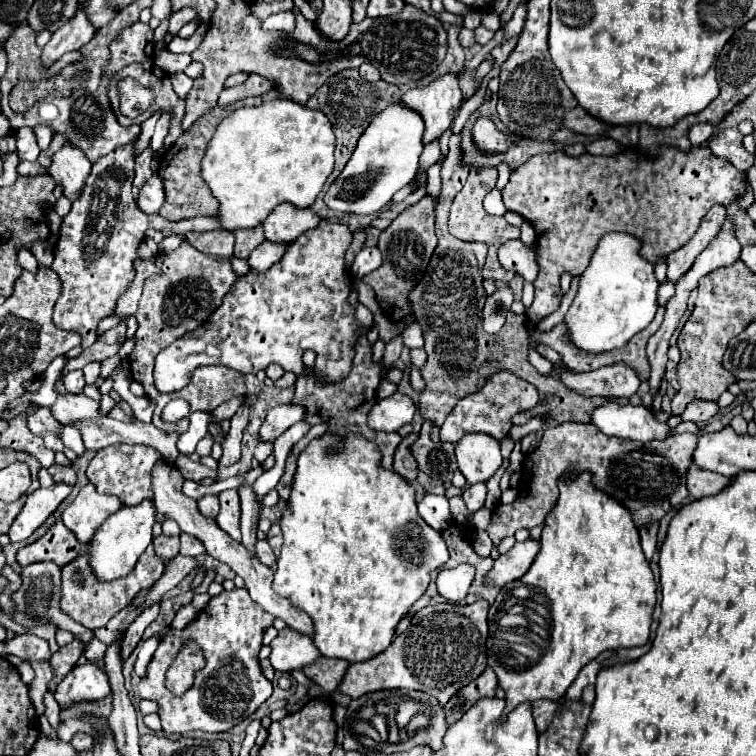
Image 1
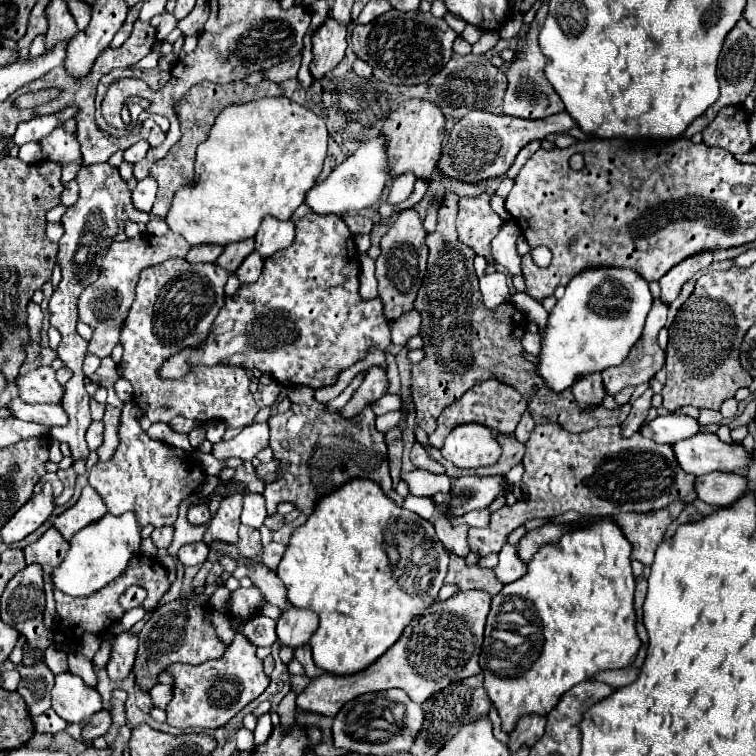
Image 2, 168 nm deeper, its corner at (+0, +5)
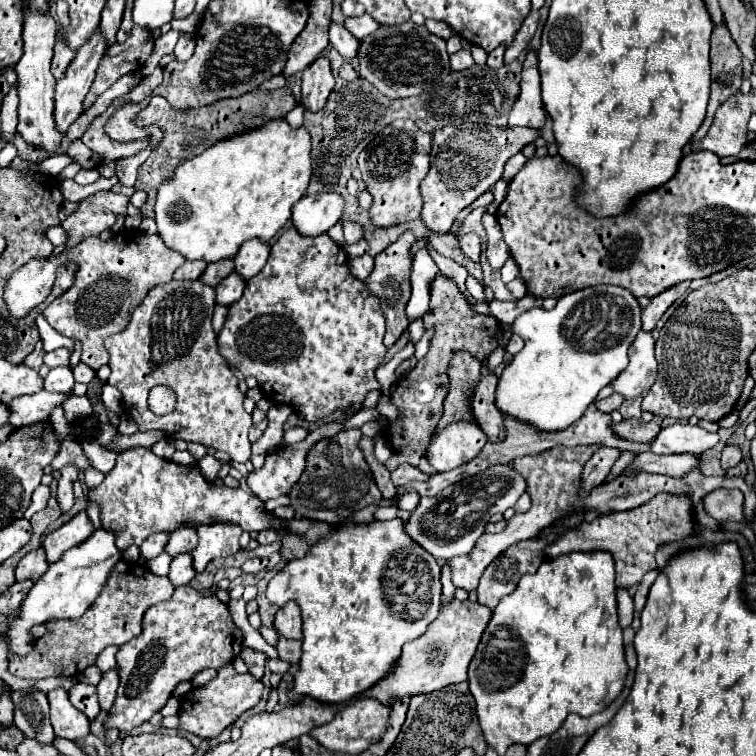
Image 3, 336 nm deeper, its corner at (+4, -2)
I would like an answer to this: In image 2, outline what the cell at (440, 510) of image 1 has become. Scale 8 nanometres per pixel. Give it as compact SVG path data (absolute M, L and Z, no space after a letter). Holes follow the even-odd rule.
M407 495L401 507L403 507L403 509L409 509L409 511L413 511L413 513L417 513L417 515L421 515L423 519L431 519L431 515L435 513L435 505L433 505L433 501L431 501L429 497Z

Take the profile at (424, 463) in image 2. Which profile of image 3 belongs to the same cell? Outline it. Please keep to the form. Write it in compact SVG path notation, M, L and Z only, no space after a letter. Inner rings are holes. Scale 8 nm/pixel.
M401 464L397 466L393 472L391 472L391 480L395 482L395 486L403 486L407 482L413 482L413 480L421 480L425 482L429 478L429 474L423 474L419 468L411 466L411 464Z

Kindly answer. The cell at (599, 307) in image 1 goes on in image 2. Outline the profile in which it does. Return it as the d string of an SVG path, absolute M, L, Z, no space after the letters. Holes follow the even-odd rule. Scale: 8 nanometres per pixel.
M591 269L579 273L567 285L565 295L549 311L547 327L541 333L541 351L537 355L535 373L543 383L561 393L591 373L617 367L625 361L631 347L639 341L645 317L653 305L647 281L631 269ZM605 283L613 283L611 293L601 293Z

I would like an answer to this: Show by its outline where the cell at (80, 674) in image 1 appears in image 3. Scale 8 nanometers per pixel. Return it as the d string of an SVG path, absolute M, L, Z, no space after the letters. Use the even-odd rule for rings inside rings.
M63 688L51 690L47 696L51 704L51 724L57 736L77 740L89 732L89 718L81 714L77 708L73 708Z

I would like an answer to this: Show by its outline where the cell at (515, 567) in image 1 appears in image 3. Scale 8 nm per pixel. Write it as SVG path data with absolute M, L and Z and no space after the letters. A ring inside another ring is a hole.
M661 494L641 508L633 508L627 512L615 512L597 516L593 522L583 522L575 528L569 528L565 534L557 536L553 544L547 544L545 556L557 558L569 552L591 552L591 550L607 550L615 558L617 570L617 586L633 586L639 584L641 578L655 568L655 550L663 542L673 542L689 536L693 532L695 516L689 496L669 496Z

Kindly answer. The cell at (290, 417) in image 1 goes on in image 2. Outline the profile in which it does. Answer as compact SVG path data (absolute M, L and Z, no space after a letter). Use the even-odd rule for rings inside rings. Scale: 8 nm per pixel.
M253 423L253 425L245 427L231 441L215 443L211 449L211 455L219 461L225 461L229 457L239 457L243 461L251 461L267 445L269 445L269 425L267 423Z

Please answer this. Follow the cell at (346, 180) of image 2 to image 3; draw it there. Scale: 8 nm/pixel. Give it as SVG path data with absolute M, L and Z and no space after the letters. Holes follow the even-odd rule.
M339 192L311 194L293 206L291 220L303 236L319 236L343 218L343 208L345 198Z

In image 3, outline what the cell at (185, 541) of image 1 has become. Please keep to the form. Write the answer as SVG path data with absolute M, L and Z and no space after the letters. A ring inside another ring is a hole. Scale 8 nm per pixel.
M189 552L173 558L171 570L169 570L169 578L171 578L171 582L173 582L175 586L189 584L189 582L195 578L195 572L193 572L193 558L191 558Z

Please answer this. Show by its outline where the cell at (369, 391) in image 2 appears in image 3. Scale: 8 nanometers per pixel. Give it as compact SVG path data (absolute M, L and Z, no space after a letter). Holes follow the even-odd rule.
M343 412L341 418L337 418L337 420L329 422L329 424L321 424L319 428L315 428L303 442L293 444L293 446L281 446L279 450L271 452L271 454L267 456L267 460L265 460L265 466L263 466L261 470L253 470L253 472L247 476L247 484L249 484L251 492L253 492L259 500L277 498L277 496L281 496L281 494L287 494L287 492L291 490L291 486L299 480L299 476L303 474L303 470L305 470L305 454L307 454L307 450L309 450L315 442L319 442L321 438L339 434L339 432L343 430L343 422L347 422L351 416L353 416L353 412Z

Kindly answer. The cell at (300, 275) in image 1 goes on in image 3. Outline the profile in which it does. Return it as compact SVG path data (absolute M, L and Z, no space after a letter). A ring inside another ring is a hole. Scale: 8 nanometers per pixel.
M293 226L287 228L279 240L273 244L271 248L271 256L265 264L265 268L253 276L249 282L247 282L247 288L245 288L245 294L229 306L229 314L227 314L227 320L217 336L217 346L219 346L219 354L223 356L223 360L231 366L235 366L239 372L243 372L243 376L255 376L257 382L259 382L259 388L265 392L265 398L273 404L289 404L297 410L297 414L301 414L303 418L307 420L321 420L325 416L329 416L333 410L345 410L347 406L353 408L355 412L361 408L365 396L369 390L375 390L375 388L381 388L379 382L375 380L375 368L383 362L385 354L387 354L387 346L383 344L383 336L385 336L385 316L379 308L379 300L377 296L373 296L363 280L355 278L351 272L349 272L349 258L347 254L343 252L343 258L337 258L341 252L341 246L329 236L329 234L321 234L321 236L301 236Z

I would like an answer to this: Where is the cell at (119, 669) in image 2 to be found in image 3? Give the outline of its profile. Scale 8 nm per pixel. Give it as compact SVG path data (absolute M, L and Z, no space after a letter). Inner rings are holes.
M111 668L103 674L101 682L97 684L97 692L99 692L99 704L101 708L109 710L113 700L115 700L115 692L119 688L119 676L117 676L117 668Z

